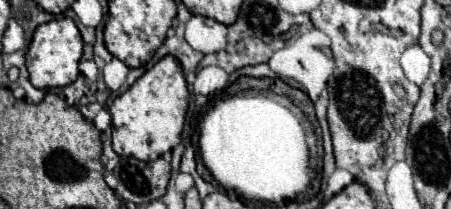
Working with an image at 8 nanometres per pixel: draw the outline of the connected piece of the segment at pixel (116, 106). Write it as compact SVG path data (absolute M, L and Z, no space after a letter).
M165 56L109 106L113 118L113 150L119 156L133 156L143 162L157 160L173 150L181 142L187 100L189 90L181 64L173 56Z

